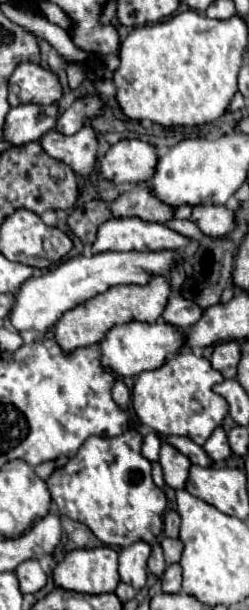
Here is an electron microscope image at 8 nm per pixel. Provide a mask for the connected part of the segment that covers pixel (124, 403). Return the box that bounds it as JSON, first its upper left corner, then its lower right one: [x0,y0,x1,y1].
[113,380,131,408]

